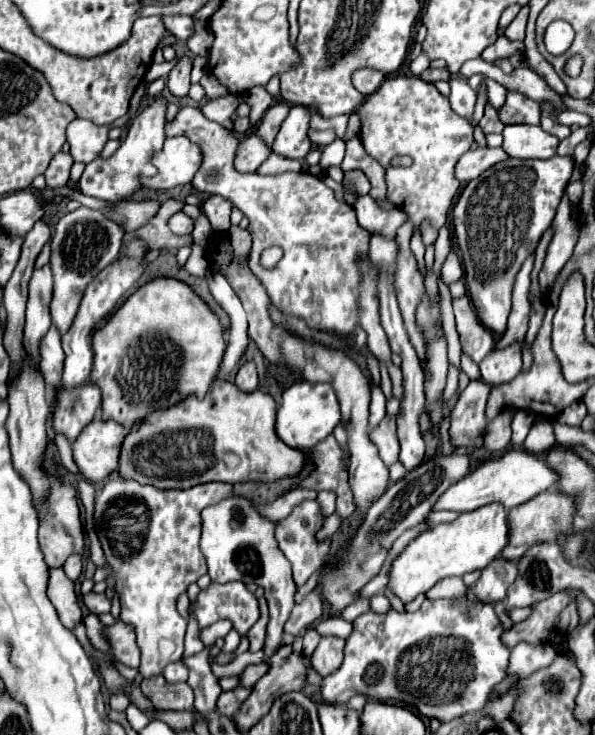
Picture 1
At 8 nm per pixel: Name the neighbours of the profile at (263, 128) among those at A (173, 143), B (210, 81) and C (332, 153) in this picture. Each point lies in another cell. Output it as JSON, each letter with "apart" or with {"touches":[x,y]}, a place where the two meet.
{"A":"apart","B":"apart","C":"apart"}

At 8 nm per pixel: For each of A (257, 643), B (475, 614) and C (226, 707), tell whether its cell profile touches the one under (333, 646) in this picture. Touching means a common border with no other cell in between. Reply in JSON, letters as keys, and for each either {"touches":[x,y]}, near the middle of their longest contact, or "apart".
{"A":"apart","B":{"touches":[341,663]},"C":"apart"}

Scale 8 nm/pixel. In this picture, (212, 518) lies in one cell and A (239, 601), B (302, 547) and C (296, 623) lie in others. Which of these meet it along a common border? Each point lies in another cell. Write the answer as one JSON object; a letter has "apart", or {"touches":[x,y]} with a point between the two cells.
{"A":{"touches":[229,581]},"B":{"touches":[284,555]},"C":{"touches":[287,618]}}

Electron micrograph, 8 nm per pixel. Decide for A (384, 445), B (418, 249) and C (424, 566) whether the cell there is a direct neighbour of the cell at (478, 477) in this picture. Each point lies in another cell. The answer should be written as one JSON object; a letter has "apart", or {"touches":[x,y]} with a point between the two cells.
{"A":"apart","B":"apart","C":{"touches":[484,506]}}

